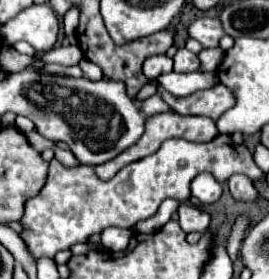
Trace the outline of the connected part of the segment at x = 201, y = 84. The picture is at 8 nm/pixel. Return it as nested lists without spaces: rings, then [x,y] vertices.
[[[194,71],[194,73],[164,73],[156,79],[160,87],[164,87],[168,93],[176,97],[186,97],[194,91],[208,89],[218,83],[216,73],[206,73],[206,71]]]

